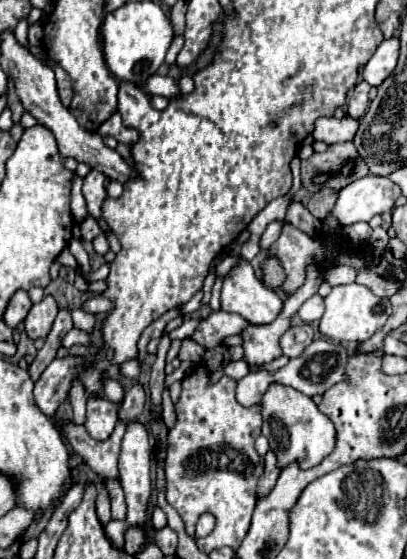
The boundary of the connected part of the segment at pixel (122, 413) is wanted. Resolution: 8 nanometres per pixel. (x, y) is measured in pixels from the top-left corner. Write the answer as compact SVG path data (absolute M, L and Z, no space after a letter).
M132 384L132 386L128 386L126 396L124 396L124 402L118 408L118 416L124 422L136 420L142 414L144 404L146 404L146 392L144 392L144 388L140 384Z

